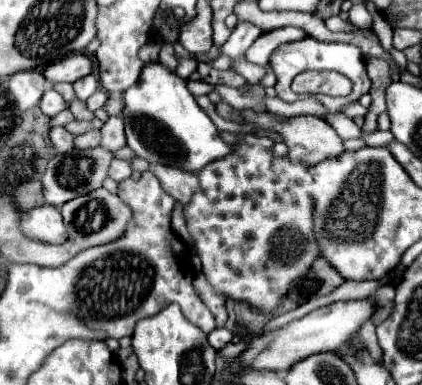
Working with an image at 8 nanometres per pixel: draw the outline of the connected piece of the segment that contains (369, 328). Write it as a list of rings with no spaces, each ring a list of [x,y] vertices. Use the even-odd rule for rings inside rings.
[[[367,321],[359,331],[359,335],[373,360],[378,362],[382,358],[382,350],[378,345],[376,327],[372,321]]]

